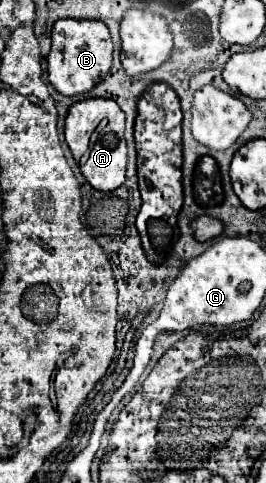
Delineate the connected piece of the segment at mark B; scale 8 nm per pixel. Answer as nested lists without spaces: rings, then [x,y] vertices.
[[[58,19],[52,27],[52,47],[48,53],[48,79],[62,95],[90,91],[112,67],[112,37],[102,21]]]

